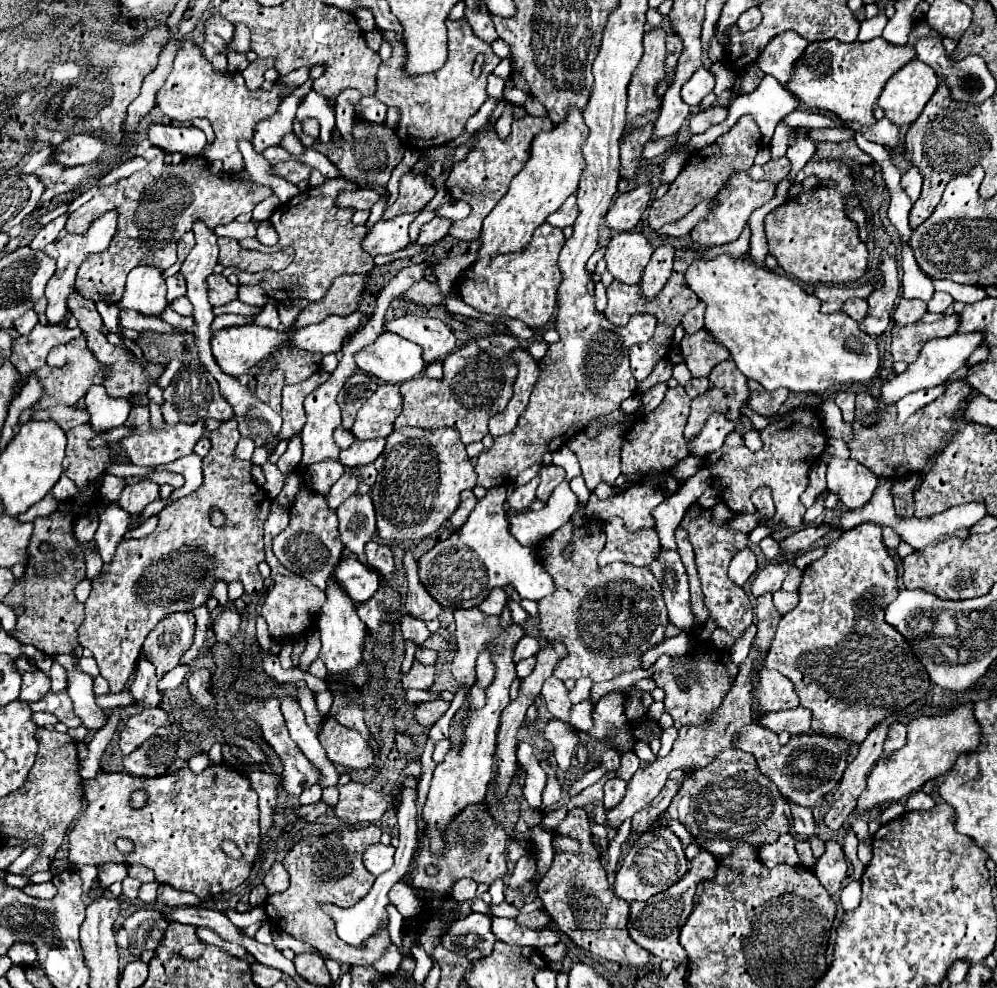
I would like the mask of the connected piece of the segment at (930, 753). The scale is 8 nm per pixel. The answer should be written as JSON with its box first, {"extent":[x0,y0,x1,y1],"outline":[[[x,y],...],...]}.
{"extent":[856,703,980,813],"outline":[[[964,703],[952,709],[944,717],[914,717],[908,725],[908,741],[902,749],[886,755],[886,759],[878,759],[876,765],[868,773],[868,785],[858,797],[856,813],[868,813],[880,805],[896,803],[902,797],[918,791],[926,781],[938,779],[940,775],[948,773],[954,765],[956,757],[964,751],[976,749],[980,743],[980,725],[974,719],[974,703]]]}

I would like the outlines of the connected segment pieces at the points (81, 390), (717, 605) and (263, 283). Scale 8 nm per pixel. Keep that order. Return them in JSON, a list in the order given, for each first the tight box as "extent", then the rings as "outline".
[{"extent":[20,337,106,423],"outline":[[[82,337],[80,339],[72,339],[72,341],[66,343],[66,349],[68,349],[68,363],[64,367],[54,369],[54,367],[44,365],[40,371],[36,371],[36,377],[38,377],[38,381],[44,387],[44,395],[40,397],[40,401],[34,407],[30,407],[30,409],[20,413],[20,423],[30,421],[32,413],[36,409],[46,409],[46,407],[52,407],[52,405],[76,405],[88,393],[92,383],[102,383],[104,381],[106,367],[92,355],[92,351],[86,345],[86,339],[82,339]]]},{"extent":[680,509,754,639],"outline":[[[702,509],[698,517],[690,517],[686,513],[680,527],[688,531],[688,539],[694,547],[696,567],[698,567],[698,575],[702,581],[704,603],[710,611],[710,617],[718,623],[718,627],[724,627],[736,639],[752,623],[754,607],[750,603],[750,597],[744,593],[744,589],[728,579],[728,563],[732,559],[732,553],[736,553],[736,549],[742,549],[748,545],[748,535],[732,529],[728,525],[730,521],[732,521],[732,517],[728,517],[724,523],[716,525],[716,523],[712,523],[712,511]]]},{"extent":[232,179,374,301],"outline":[[[328,179],[320,187],[310,187],[304,193],[296,195],[278,211],[272,215],[272,225],[280,235],[280,247],[288,245],[294,247],[296,257],[292,265],[284,271],[260,271],[260,273],[244,273],[240,269],[234,269],[232,273],[238,275],[242,285],[258,285],[264,289],[264,293],[270,299],[286,301],[286,299],[308,299],[308,301],[320,301],[328,287],[332,285],[334,277],[340,277],[344,273],[352,275],[368,275],[374,267],[372,257],[368,253],[360,251],[360,241],[366,235],[366,227],[354,225],[350,219],[354,215],[354,209],[340,209],[336,207],[336,195],[344,189],[354,189],[350,181],[344,179]]]}]

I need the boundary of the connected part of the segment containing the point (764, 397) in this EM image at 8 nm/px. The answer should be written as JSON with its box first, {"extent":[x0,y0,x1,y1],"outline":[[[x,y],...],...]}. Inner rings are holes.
{"extent":[748,381,788,417],"outline":[[[748,381],[748,389],[750,389],[748,407],[764,417],[774,415],[788,399],[788,389],[776,389],[774,393],[768,393],[766,389],[760,389],[760,385],[756,385],[756,381]]]}

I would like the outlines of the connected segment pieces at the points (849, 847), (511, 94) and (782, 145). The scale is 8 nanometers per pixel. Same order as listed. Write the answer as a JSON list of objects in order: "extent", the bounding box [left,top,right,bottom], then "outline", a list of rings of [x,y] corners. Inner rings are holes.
[{"extent":[844,831,864,881],"outline":[[[850,831],[850,833],[844,837],[844,853],[846,853],[846,859],[850,861],[850,865],[852,865],[852,869],[854,869],[854,873],[852,873],[854,881],[860,881],[860,877],[862,877],[862,873],[864,873],[864,865],[860,865],[858,857],[856,857],[856,849],[858,849],[858,839],[856,839],[854,831]]]},{"extent":[504,87,528,105],"outline":[[[504,87],[504,97],[508,102],[520,105],[528,99],[528,95],[518,88]]]},{"extent":[770,120,791,159],"outline":[[[783,120],[778,123],[770,143],[772,159],[778,159],[785,156],[789,147],[788,137],[790,130],[791,129],[784,123]]]}]

